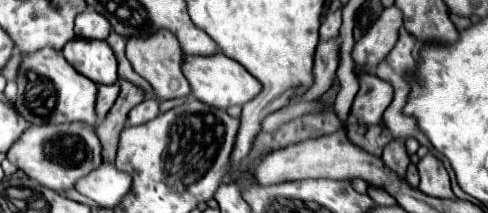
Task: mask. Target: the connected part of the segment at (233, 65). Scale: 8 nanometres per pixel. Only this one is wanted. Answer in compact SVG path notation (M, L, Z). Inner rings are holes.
M218 53L210 57L200 55L186 55L184 59L184 75L188 75L188 81L192 83L192 95L216 109L228 109L232 105L246 105L254 97L262 93L262 83L248 73L240 63L232 61L230 57Z

